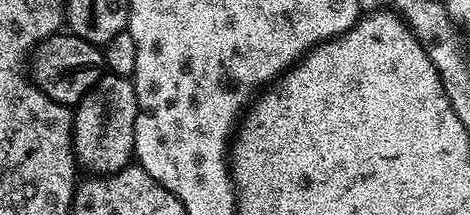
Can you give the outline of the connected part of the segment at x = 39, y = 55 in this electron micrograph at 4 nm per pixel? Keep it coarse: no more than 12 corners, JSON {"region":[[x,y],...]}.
{"region":[[47,35],[28,75],[52,101],[76,105],[104,74],[95,44]]}

